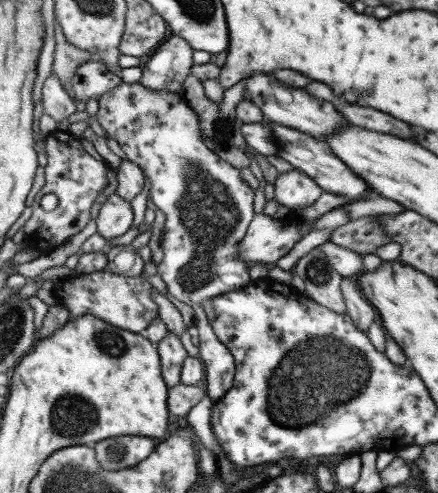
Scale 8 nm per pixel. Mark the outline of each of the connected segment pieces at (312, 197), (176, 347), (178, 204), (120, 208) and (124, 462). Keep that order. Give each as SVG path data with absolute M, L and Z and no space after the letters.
M300 169L282 173L276 180L276 201L298 216L306 207L314 205L324 191L317 181Z
M171 331L167 339L159 344L159 350L163 357L164 376L167 377L168 385L170 388L178 386L183 382L184 363L190 357L182 338Z
M139 81L122 84L118 91L106 94L100 104L96 118L105 129L106 136L116 138L126 149L128 158L142 166L151 181L152 206L166 214L165 238L162 243L165 256L163 262L158 264L158 272L166 282L168 292L194 310L194 324L198 328L201 341L200 357L207 368L207 388L210 398L218 402L235 386L239 365L235 353L220 340L207 312L207 303L252 284L251 266L240 257L239 252L257 215L254 204L256 189L244 180L242 170L220 158L218 152L206 144L200 116L183 93L148 89L146 84Z
M116 191L102 206L98 217L99 234L109 241L120 238L132 230L135 220L133 204L119 196Z
M118 436L95 444L100 462L108 470L130 468L150 458L159 444L152 437Z

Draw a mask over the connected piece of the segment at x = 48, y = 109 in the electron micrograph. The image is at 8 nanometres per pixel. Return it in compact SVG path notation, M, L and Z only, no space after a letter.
M53 73L46 80L43 90L43 107L46 114L52 116L56 122L60 123L78 112L76 100L64 90L60 78Z

